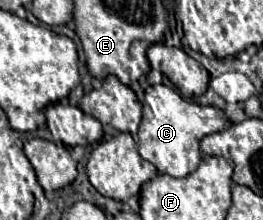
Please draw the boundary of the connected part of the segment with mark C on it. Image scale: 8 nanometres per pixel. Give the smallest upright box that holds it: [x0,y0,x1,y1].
[139,85,227,177]

